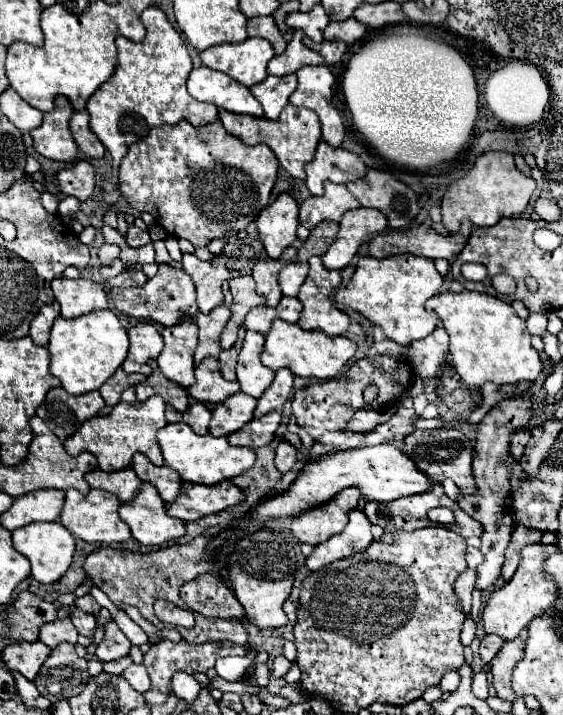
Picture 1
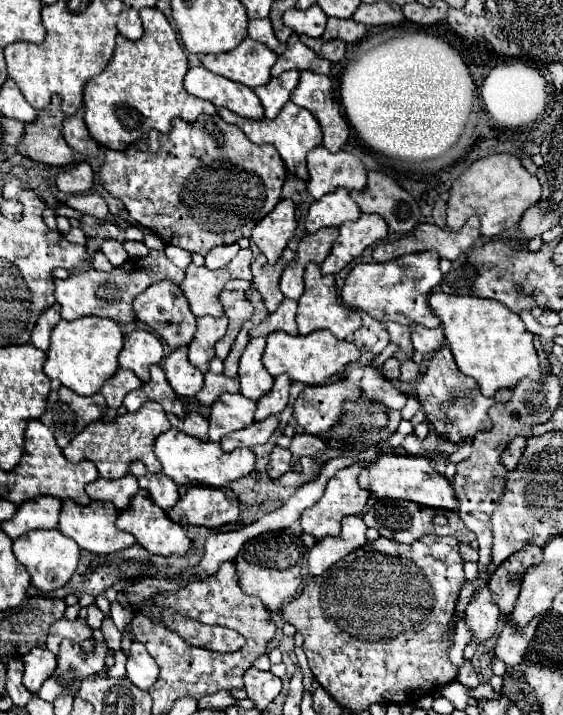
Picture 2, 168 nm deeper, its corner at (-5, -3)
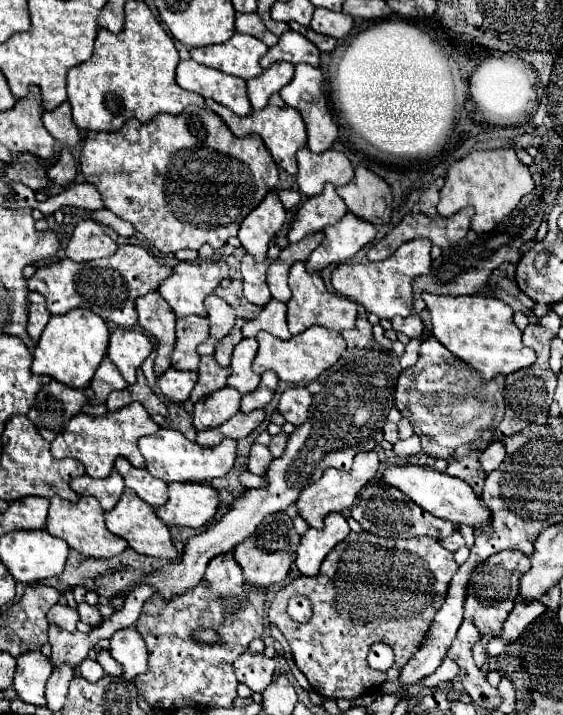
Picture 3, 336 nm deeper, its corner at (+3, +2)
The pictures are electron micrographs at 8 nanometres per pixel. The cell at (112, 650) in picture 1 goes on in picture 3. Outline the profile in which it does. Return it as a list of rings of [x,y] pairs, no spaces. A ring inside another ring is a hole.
[[[82,602],[78,604],[78,614],[80,614],[80,620],[84,624],[90,624],[92,628],[96,628],[102,620],[102,614],[98,612],[98,606],[90,606],[88,602]]]

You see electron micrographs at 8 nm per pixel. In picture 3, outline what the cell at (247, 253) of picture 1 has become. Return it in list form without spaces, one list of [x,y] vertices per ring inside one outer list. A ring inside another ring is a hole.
[[[178,262],[172,274],[160,282],[158,292],[176,318],[204,316],[204,298],[214,292],[222,278],[228,278],[228,268],[220,262]]]

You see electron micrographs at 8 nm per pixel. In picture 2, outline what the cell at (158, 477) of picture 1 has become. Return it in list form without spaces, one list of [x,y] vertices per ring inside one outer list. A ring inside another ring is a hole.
[[[134,461],[130,471],[138,479],[138,485],[150,493],[158,507],[168,511],[172,505],[176,505],[178,485],[170,477],[164,477],[164,473],[150,473],[142,461]]]

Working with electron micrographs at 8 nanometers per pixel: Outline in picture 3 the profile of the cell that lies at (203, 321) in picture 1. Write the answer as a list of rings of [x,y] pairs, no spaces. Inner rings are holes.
[[[186,316],[176,322],[176,346],[172,354],[172,368],[182,372],[198,370],[198,344],[208,340],[208,318]]]

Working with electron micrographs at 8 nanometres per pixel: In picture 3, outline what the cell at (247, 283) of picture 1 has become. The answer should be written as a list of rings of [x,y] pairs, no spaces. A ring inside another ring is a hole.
[[[210,294],[204,300],[204,306],[208,310],[208,320],[210,320],[210,338],[198,346],[198,354],[214,354],[216,344],[234,326],[234,308],[226,300],[218,298],[216,294]]]

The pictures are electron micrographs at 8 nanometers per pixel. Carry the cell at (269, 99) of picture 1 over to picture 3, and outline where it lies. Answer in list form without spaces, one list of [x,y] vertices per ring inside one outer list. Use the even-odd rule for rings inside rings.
[[[276,62],[270,68],[266,68],[258,78],[248,80],[248,98],[254,110],[260,110],[266,106],[268,98],[276,92],[280,92],[282,86],[286,86],[294,76],[294,66],[288,62]]]

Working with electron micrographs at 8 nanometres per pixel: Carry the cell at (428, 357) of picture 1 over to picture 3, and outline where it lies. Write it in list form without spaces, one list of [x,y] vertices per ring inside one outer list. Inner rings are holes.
[[[412,314],[412,316],[406,316],[406,318],[402,318],[402,316],[392,318],[392,330],[402,332],[402,334],[406,334],[408,338],[418,338],[418,336],[422,334],[424,326],[422,326],[420,316],[414,316],[414,314]]]

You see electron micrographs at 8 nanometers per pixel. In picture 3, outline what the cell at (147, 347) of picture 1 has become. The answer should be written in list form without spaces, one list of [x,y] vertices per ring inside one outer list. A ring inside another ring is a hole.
[[[116,328],[110,334],[108,358],[120,368],[128,384],[136,382],[136,370],[150,356],[152,342],[142,332],[130,328]]]

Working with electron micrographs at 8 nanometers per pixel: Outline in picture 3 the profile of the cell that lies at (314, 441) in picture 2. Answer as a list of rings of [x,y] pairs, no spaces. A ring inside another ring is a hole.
[[[284,432],[272,436],[272,442],[268,446],[268,450],[272,452],[272,456],[280,456],[284,452],[284,448],[286,448],[286,442],[288,442],[288,434],[284,434]]]

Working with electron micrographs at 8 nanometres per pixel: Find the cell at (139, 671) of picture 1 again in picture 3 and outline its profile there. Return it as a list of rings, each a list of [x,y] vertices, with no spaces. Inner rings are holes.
[[[136,626],[122,628],[110,638],[110,654],[124,666],[124,676],[128,680],[134,680],[138,674],[148,670],[146,644],[140,632],[136,632]]]

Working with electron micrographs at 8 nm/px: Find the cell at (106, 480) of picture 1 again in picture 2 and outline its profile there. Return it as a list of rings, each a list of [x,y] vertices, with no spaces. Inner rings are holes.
[[[124,475],[120,479],[96,479],[86,485],[86,493],[90,499],[96,501],[110,501],[114,503],[120,511],[126,509],[132,501],[132,497],[138,493],[138,481],[132,475]]]

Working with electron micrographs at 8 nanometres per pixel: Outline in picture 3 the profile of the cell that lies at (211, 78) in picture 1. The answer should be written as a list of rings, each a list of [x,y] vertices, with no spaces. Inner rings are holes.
[[[182,60],[176,68],[176,84],[184,90],[196,92],[204,98],[212,98],[238,116],[252,112],[250,100],[246,96],[246,82],[234,78],[220,70],[212,70],[196,60]]]

